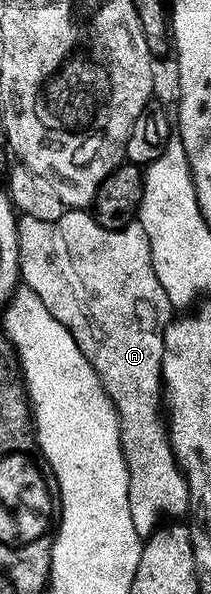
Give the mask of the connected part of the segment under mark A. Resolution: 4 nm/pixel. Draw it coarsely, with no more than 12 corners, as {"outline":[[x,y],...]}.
{"outline":[[17,223],[24,288],[117,412],[131,523],[190,512],[163,416],[171,306],[140,223]]}

